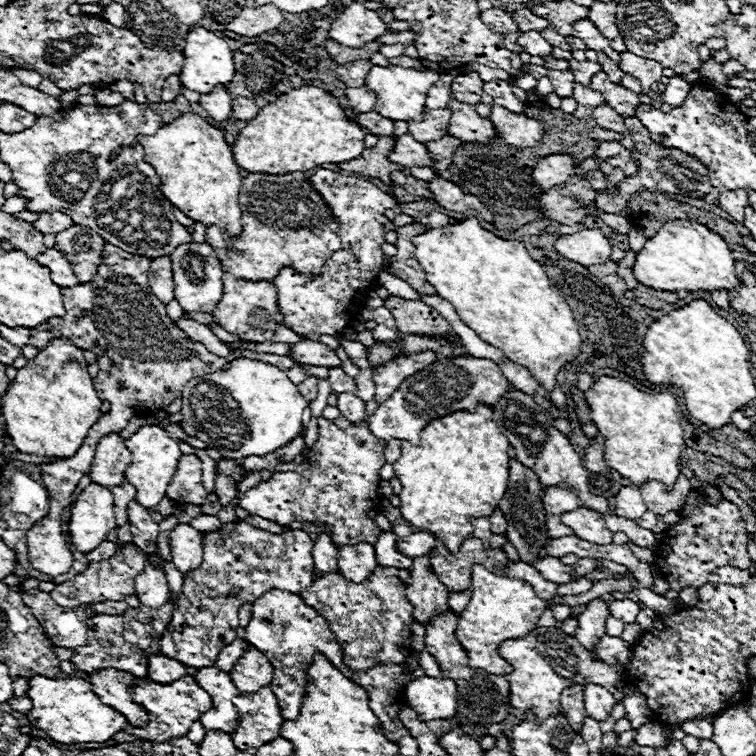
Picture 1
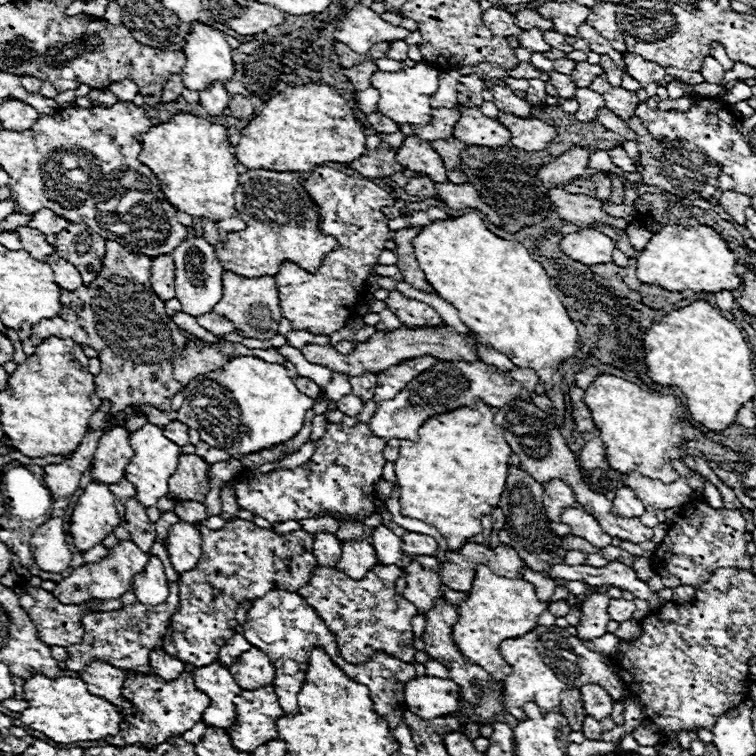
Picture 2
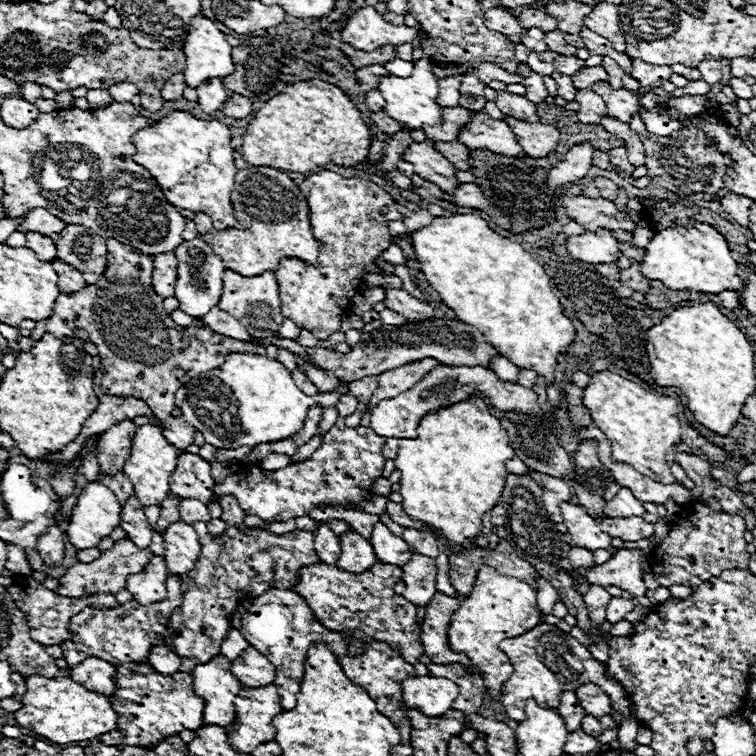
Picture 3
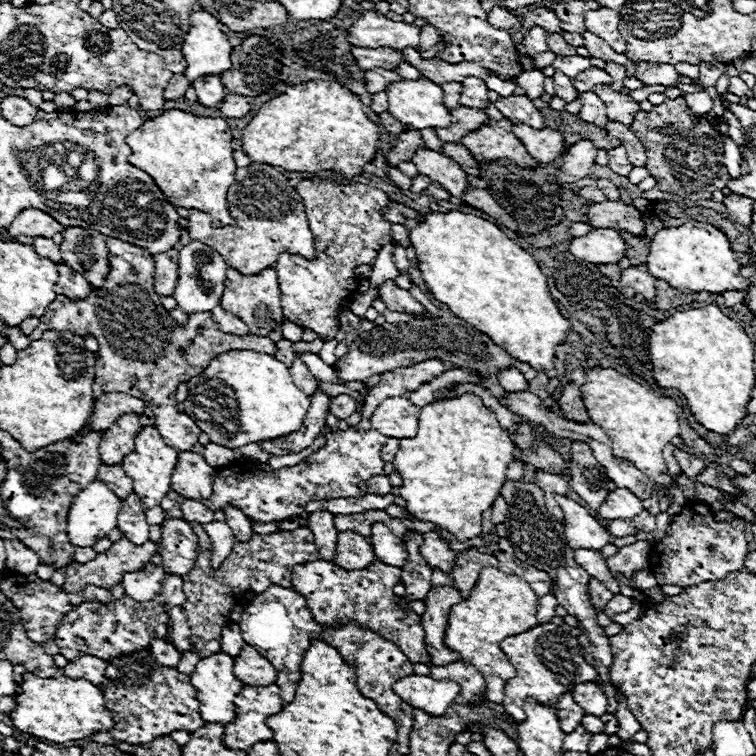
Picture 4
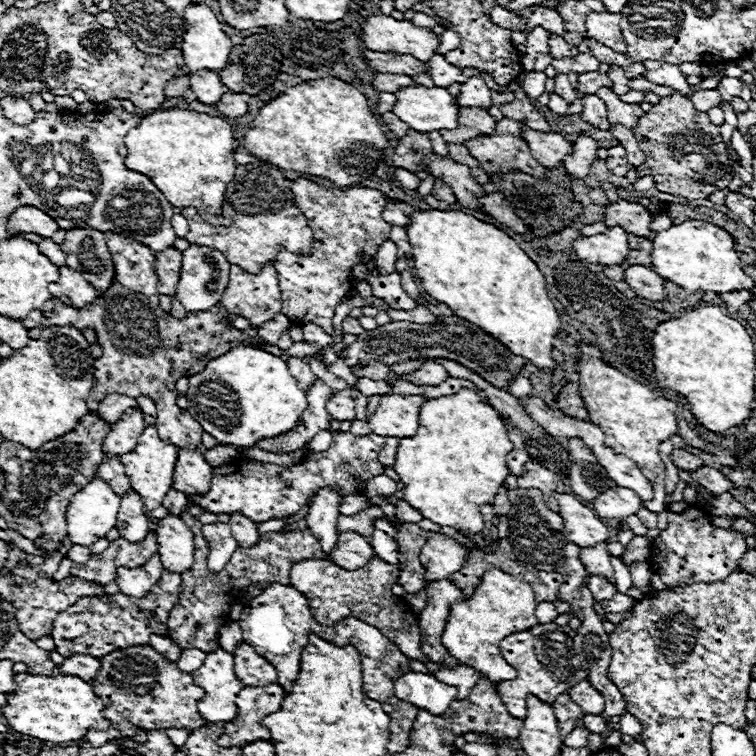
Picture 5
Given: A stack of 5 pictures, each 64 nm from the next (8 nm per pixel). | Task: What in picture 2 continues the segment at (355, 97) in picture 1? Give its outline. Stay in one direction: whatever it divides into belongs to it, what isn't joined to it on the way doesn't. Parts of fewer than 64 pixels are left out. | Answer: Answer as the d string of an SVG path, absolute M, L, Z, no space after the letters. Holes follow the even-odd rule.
M368 88L368 90L360 90L356 92L356 98L358 98L358 106L364 114L368 112L376 112L378 110L378 100L380 100L380 94L376 88Z

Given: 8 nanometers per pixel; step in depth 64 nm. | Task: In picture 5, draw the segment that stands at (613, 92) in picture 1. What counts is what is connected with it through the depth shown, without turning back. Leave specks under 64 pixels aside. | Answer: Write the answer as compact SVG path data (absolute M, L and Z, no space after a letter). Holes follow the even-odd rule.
M600 88L600 92L596 92L596 96L600 96L600 100L604 100L606 104L606 114L612 126L622 124L626 128L634 128L640 120L640 116L644 116L644 110L638 104L626 104L618 98L618 94L614 94L610 88Z

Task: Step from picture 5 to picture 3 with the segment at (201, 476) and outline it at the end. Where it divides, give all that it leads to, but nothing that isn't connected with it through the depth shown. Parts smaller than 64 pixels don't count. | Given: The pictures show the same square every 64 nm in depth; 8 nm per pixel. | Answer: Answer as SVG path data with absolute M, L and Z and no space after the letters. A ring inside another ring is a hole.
M182 452L178 456L178 466L170 476L170 492L180 498L196 498L206 504L214 496L212 488L214 480L210 464L198 454Z

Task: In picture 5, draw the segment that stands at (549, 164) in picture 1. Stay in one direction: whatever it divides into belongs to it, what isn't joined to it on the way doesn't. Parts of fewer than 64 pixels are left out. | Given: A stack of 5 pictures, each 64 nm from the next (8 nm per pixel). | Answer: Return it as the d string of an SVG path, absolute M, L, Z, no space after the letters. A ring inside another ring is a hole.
M578 136L578 140L574 142L574 152L570 158L564 158L564 168L566 168L566 174L572 178L572 180L582 180L588 176L588 170L592 166L592 162L596 160L596 150L598 150L598 144L596 140L588 138L588 136Z

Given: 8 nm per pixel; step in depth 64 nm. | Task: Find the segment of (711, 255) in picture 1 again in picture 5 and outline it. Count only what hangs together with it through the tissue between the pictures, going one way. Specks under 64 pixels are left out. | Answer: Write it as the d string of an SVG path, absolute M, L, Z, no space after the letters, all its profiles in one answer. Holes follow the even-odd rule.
M686 220L682 224L672 224L668 230L660 230L654 236L652 250L652 266L666 280L694 292L734 292L734 290L750 290L754 282L744 274L738 252L734 248L734 238L724 230L704 220Z

